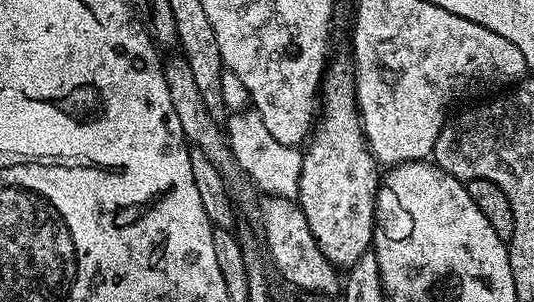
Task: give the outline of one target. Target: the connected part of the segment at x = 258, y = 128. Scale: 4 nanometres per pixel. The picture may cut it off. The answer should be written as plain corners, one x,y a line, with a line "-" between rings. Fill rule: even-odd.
254,110
232,111
225,120
225,135
233,150
235,163
245,177
248,176
267,196
279,196
283,200
295,200
299,194
301,182
301,166
303,152
298,147
290,148
285,142
277,142
265,122
261,122
261,114

